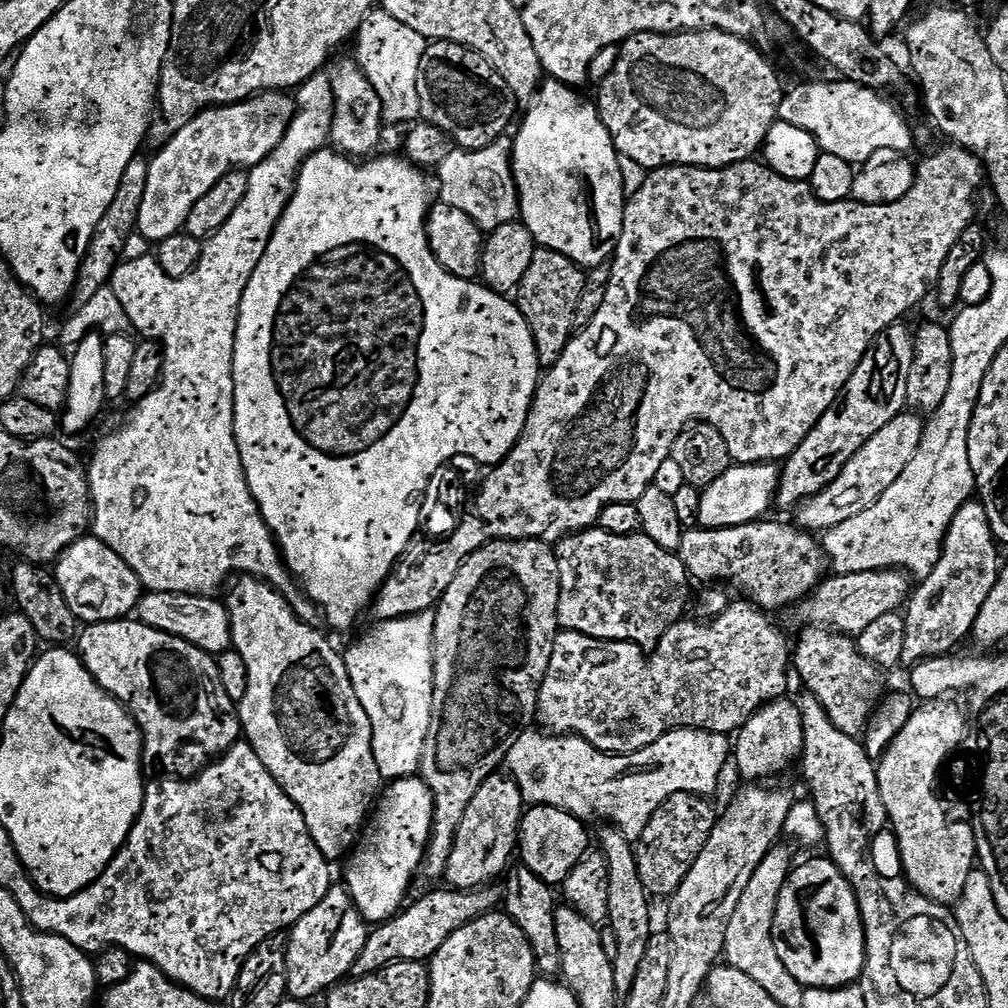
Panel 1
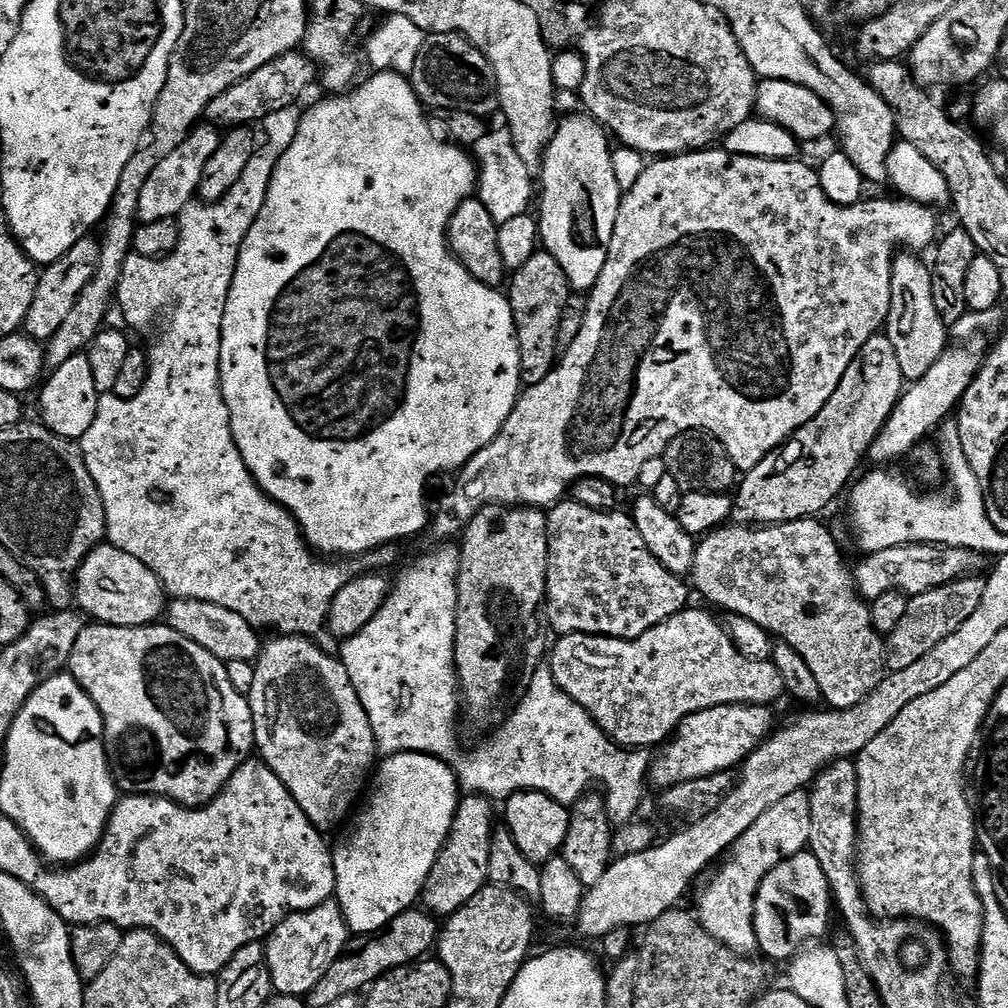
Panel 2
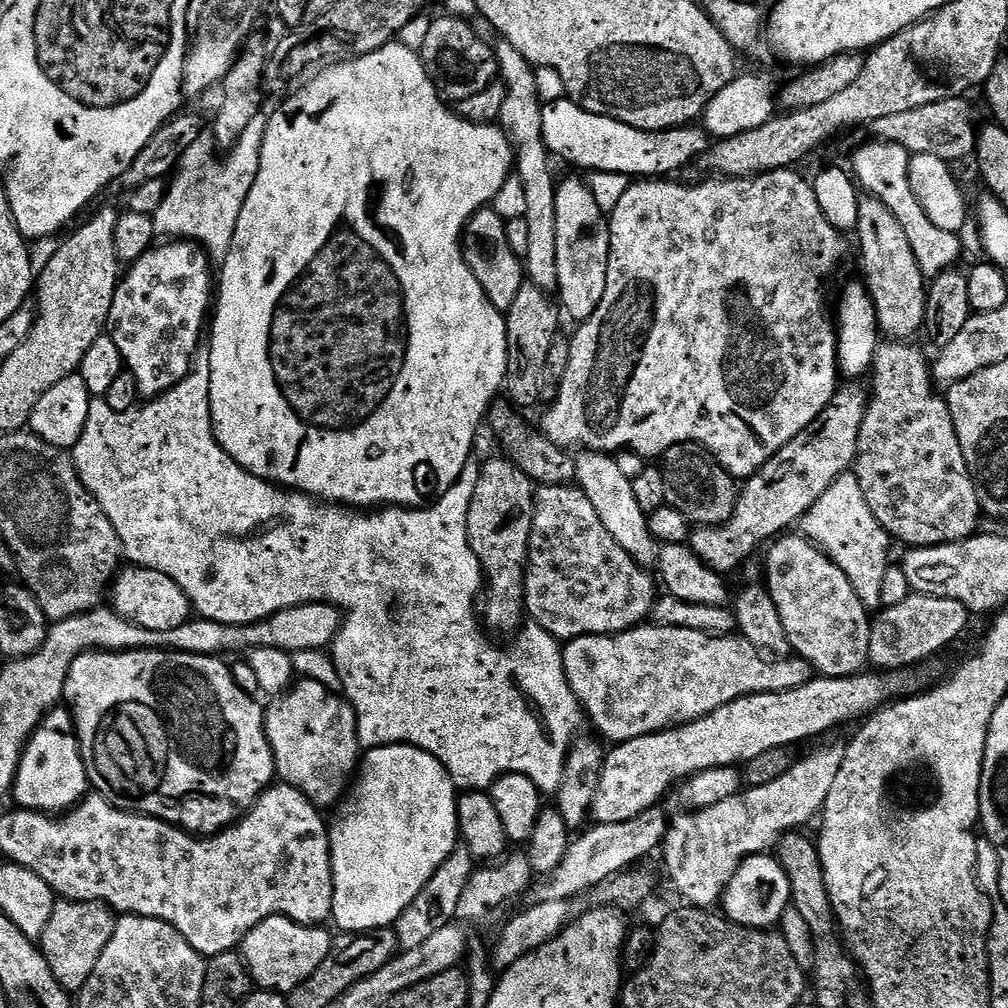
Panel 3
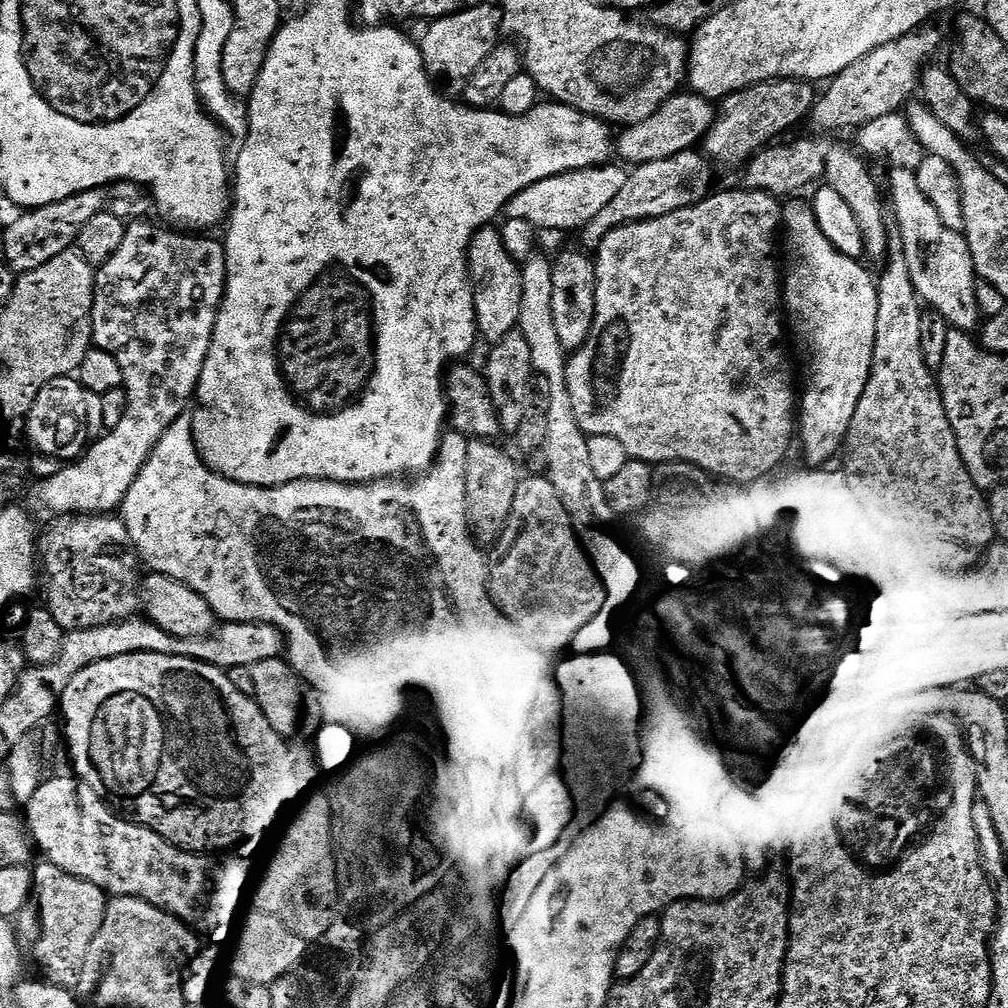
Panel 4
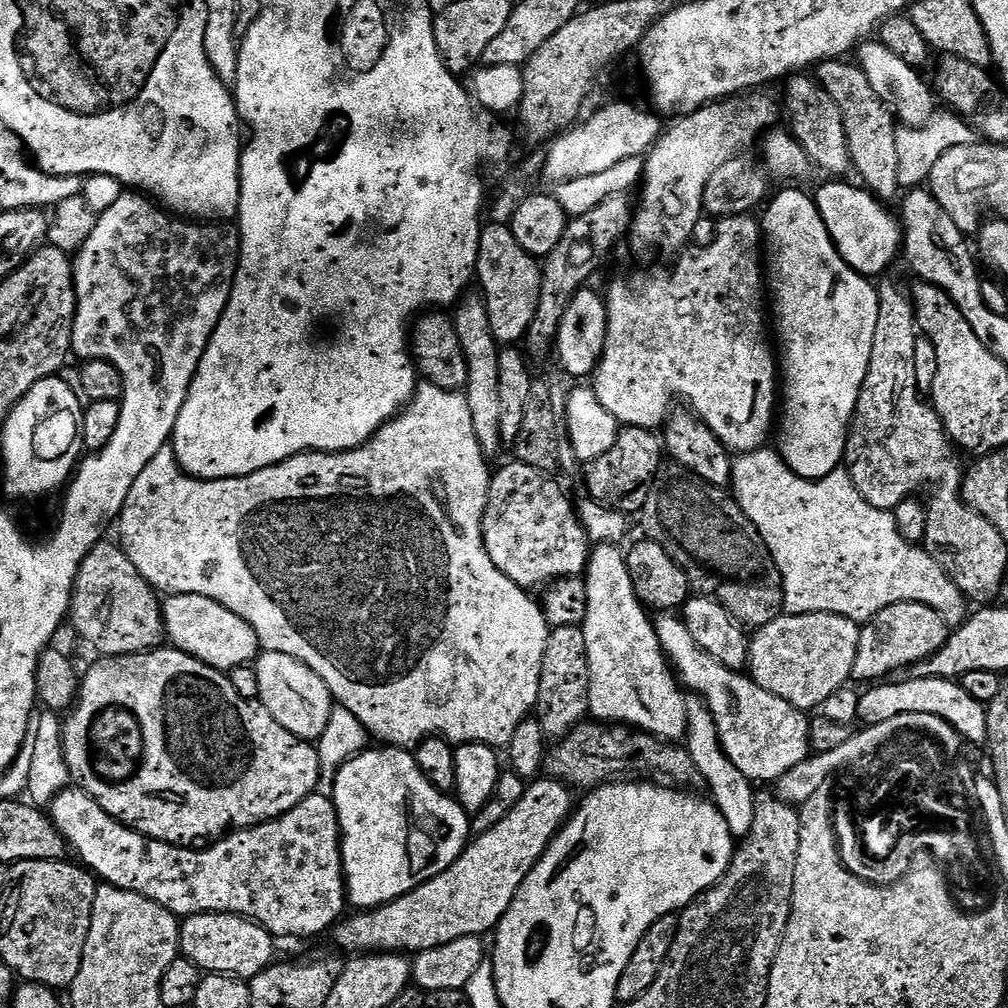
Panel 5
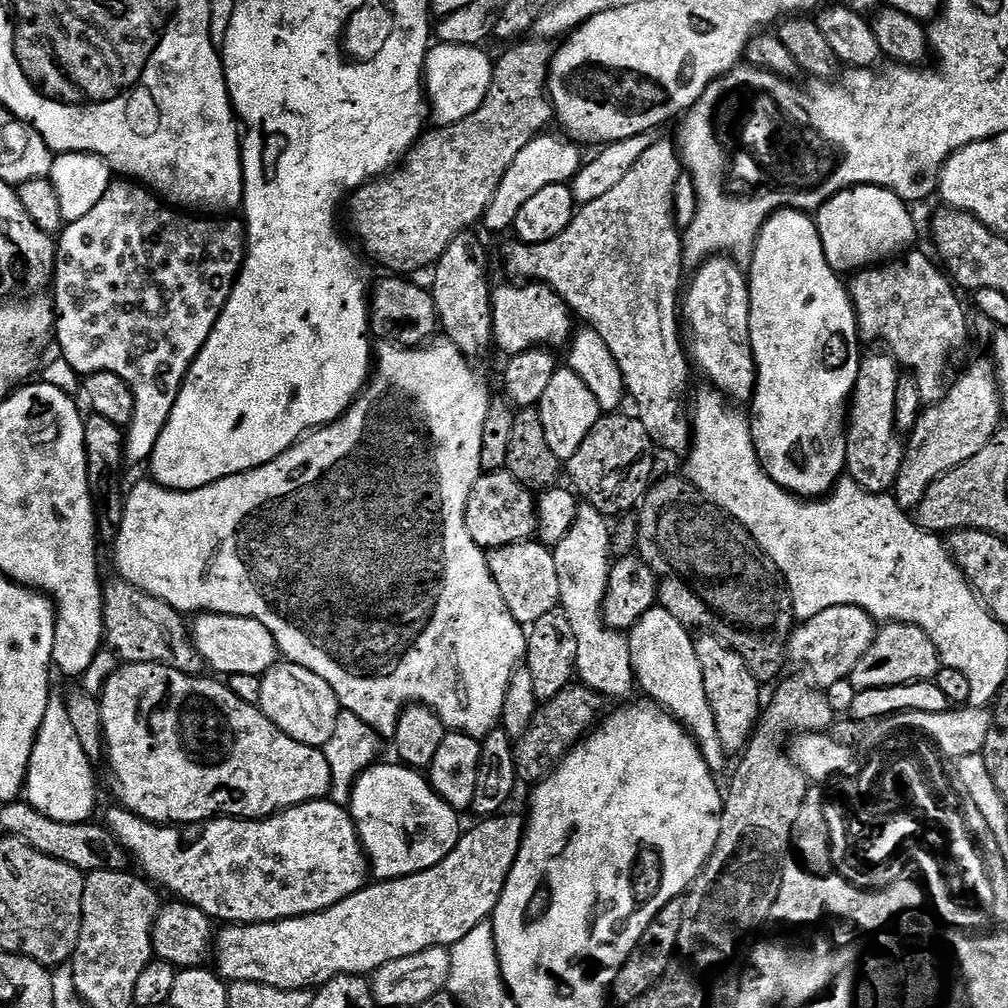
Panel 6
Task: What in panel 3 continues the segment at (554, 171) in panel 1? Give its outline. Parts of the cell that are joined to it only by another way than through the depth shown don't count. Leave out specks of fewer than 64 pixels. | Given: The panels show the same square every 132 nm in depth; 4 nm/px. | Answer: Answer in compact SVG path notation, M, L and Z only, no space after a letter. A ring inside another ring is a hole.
M568 180L559 185L558 206L558 304L575 322L583 322L594 314L602 294L606 294L606 270L610 254L610 234L606 214L594 202L587 183ZM560 296L560 300L559 300ZM564 308L565 309L564 309Z

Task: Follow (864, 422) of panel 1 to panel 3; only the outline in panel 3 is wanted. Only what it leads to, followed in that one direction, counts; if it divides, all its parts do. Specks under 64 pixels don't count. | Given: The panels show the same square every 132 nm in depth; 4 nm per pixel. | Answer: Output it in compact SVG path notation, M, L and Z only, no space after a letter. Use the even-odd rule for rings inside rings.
M848 382L845 386L837 387L836 394L833 396L832 401L828 403L822 410L822 414L818 414L818 418L814 422L810 422L810 426L806 426L806 430L802 430L795 436L791 442L786 446L782 446L782 450L778 450L778 454L774 454L766 461L766 463L753 475L748 477L747 480L743 481L742 487L739 489L738 495L736 497L736 509L734 514L724 523L715 526L696 526L691 529L690 535L686 541L689 548L691 548L694 555L703 562L706 566L710 566L710 570L721 574L729 574L735 568L740 568L743 566L744 562L747 560L748 555L755 550L759 544L767 545L769 542L775 541L777 537L781 534L787 533L788 528L791 526L799 525L800 520L808 513L810 506L814 506L814 502L818 502L818 498L822 498L822 494L831 486L834 481L840 476L845 475L855 465L856 463L856 451L858 450L858 434L862 430L862 418L866 414L868 409L868 398L870 395L869 389L864 388L860 385L860 382Z

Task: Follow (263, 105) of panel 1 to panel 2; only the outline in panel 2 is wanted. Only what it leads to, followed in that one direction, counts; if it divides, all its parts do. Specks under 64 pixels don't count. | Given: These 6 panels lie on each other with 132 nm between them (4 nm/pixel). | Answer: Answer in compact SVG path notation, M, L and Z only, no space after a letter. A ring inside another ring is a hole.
M197 127L188 135L186 142L182 142L182 146L174 150L174 154L168 155L160 165L154 166L154 174L150 174L150 179L142 189L142 198L138 198L136 214L140 224L179 217L181 210L193 203L200 190L202 170L206 170L206 162L210 162L214 150L218 150L221 139L221 133L215 127Z

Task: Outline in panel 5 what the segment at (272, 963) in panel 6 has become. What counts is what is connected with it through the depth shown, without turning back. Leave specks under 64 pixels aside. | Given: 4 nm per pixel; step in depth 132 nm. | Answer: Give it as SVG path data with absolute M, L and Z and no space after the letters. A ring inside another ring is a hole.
M536 778L522 798L490 830L479 833L442 874L381 908L357 911L335 925L341 953L398 952L419 954L467 936L491 933L506 914L530 870L574 811L573 789L561 780Z

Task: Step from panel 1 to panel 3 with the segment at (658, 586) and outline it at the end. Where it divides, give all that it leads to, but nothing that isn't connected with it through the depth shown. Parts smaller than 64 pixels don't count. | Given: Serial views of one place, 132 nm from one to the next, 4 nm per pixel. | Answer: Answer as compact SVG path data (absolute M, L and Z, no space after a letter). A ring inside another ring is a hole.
M545 484L535 489L532 497L532 525L528 539L528 562L524 566L524 606L531 623L537 624L539 628L546 630L561 642L577 640L580 636L615 636L617 632L627 632L629 628L643 625L649 619L652 607L656 605L658 599L657 581L654 576L654 581L652 581L652 576L651 571L641 568L630 558L630 554L626 554L626 550L622 550L622 546L618 546L618 542L614 542L610 530L606 530L606 526L602 526L602 520L595 513L590 498L586 498L586 494L581 488L567 484L559 484L558 486Z

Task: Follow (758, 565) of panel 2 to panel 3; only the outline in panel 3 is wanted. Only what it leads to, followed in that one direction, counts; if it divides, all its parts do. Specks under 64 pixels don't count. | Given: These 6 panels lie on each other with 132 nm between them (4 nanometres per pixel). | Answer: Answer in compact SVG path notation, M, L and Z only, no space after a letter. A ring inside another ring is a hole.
M781 535L767 549L763 577L781 615L791 651L813 664L819 675L857 675L869 667L872 625L869 609L858 598L854 586L850 586L850 578L842 574L821 548L803 535L792 535Z

